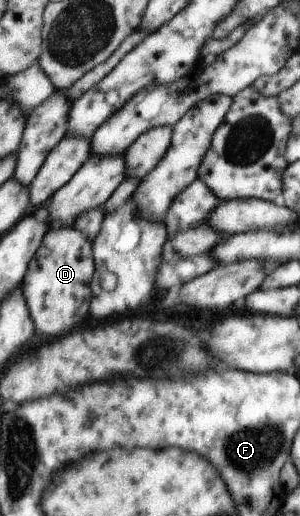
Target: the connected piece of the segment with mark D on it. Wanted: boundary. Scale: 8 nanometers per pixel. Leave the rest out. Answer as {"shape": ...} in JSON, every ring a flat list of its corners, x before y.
{"shape":[[54,227,44,238,40,251,36,253,34,261,30,263,30,271,26,274,24,281,24,295,30,307,30,313,36,329,42,337,62,337,68,335,72,329,80,327,84,319,88,317,88,309,91,309,93,289,91,287,95,274,95,241,90,241,82,231,75,227]]}

